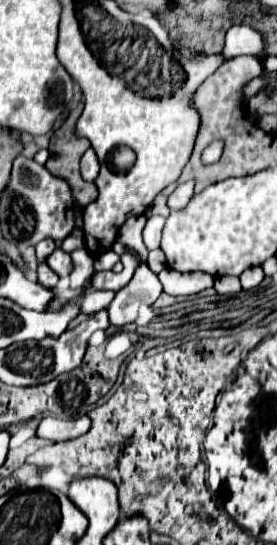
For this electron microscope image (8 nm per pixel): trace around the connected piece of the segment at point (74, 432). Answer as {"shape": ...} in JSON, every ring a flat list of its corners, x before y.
{"shape":[[45,417,37,429,37,435,49,441,69,441,81,437,89,431,89,417,79,417,75,421,63,421,55,417]]}

